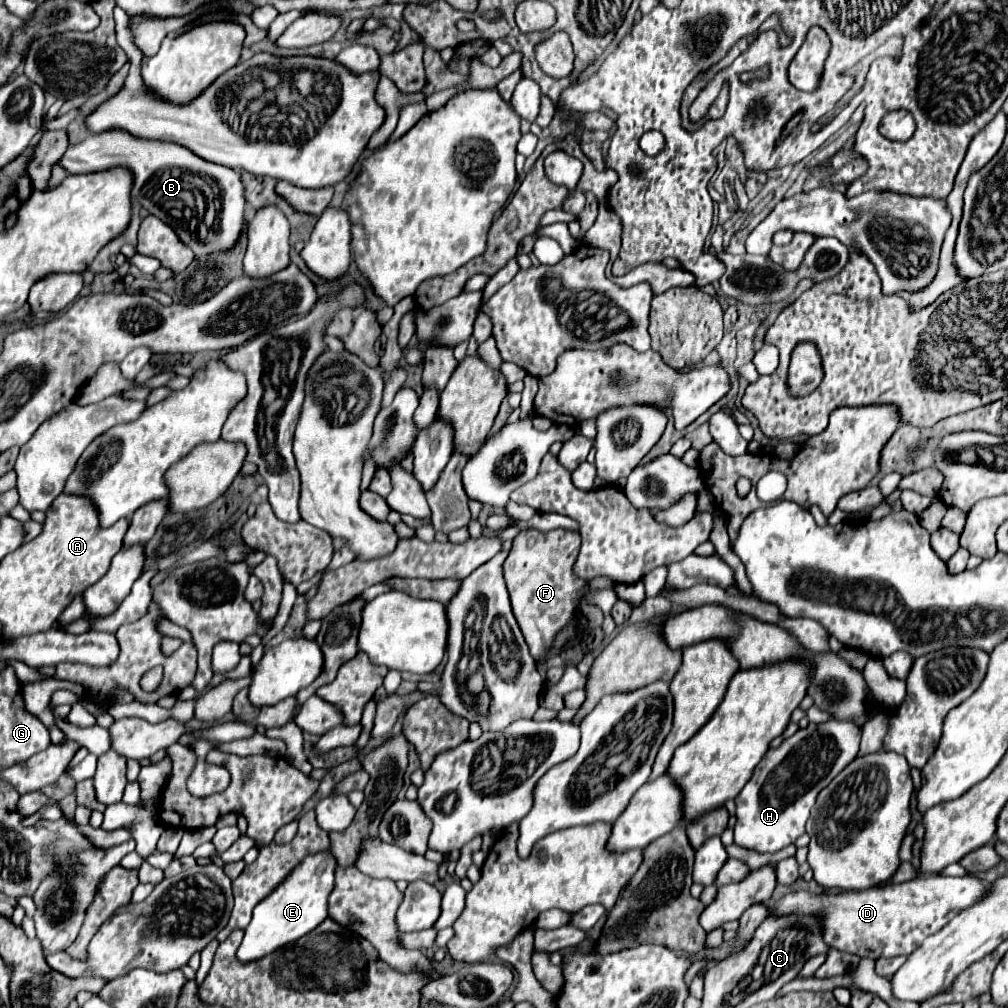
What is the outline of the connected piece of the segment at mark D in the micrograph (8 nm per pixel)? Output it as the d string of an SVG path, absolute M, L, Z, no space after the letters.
M921 875L905 883L889 883L885 887L873 887L867 891L849 891L849 893L787 893L771 915L789 915L789 913L817 913L823 917L823 937L829 947L839 951L849 951L859 957L895 957L913 953L921 941L947 925L949 913L959 913L983 891L991 887L975 875L965 877L945 877L945 875Z

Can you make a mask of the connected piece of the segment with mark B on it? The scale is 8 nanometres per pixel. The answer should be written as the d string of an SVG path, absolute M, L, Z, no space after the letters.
M111 129L99 135L89 135L77 145L69 145L59 165L73 175L97 173L113 167L129 169L133 173L133 199L171 225L179 239L183 239L197 257L231 251L247 225L241 175L231 167L203 161L193 151L187 151L187 147L175 143L135 139L133 135L127 135L127 131Z

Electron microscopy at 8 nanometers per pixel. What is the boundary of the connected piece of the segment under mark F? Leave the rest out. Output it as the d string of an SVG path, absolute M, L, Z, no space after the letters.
M523 529L513 539L509 557L503 563L503 579L509 589L515 619L523 631L531 655L545 661L545 651L551 647L555 633L573 617L581 587L587 583L573 575L571 567L579 555L581 535L567 529L553 529L549 533L537 529Z

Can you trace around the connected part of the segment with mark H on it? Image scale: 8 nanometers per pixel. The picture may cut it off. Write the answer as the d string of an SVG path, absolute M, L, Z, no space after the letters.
M827 721L809 723L807 727L797 729L797 733L785 739L777 749L767 751L747 781L747 787L743 787L735 799L735 843L759 853L775 853L805 835L805 823L819 791L857 757L859 741L859 725Z

